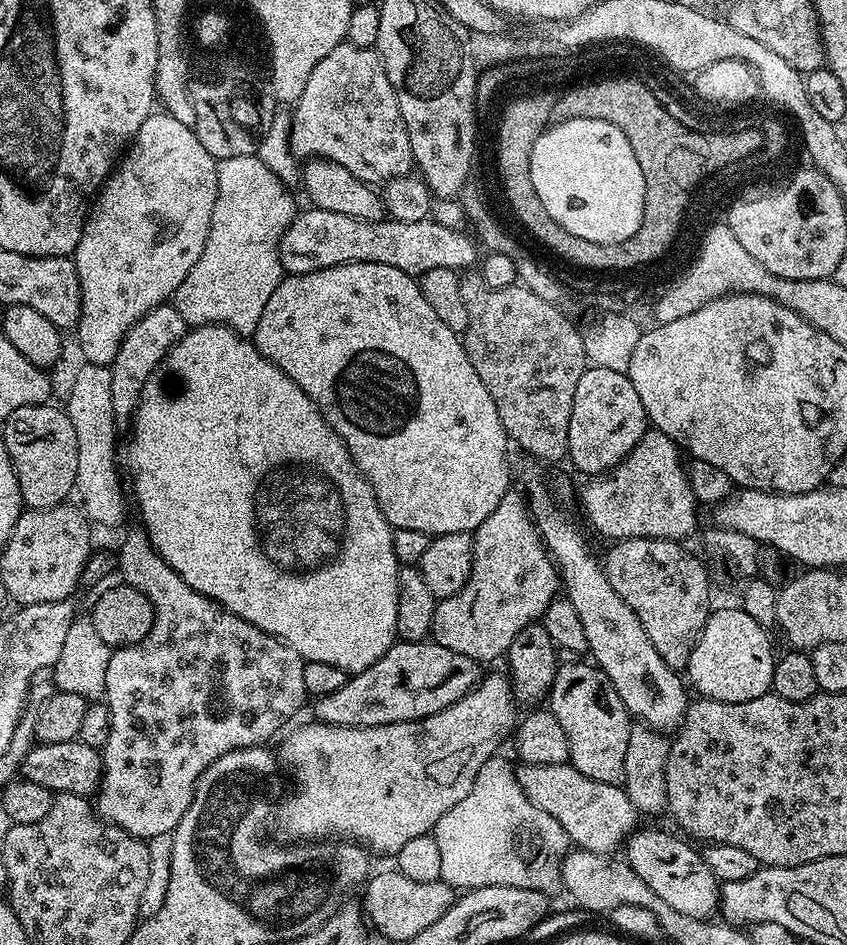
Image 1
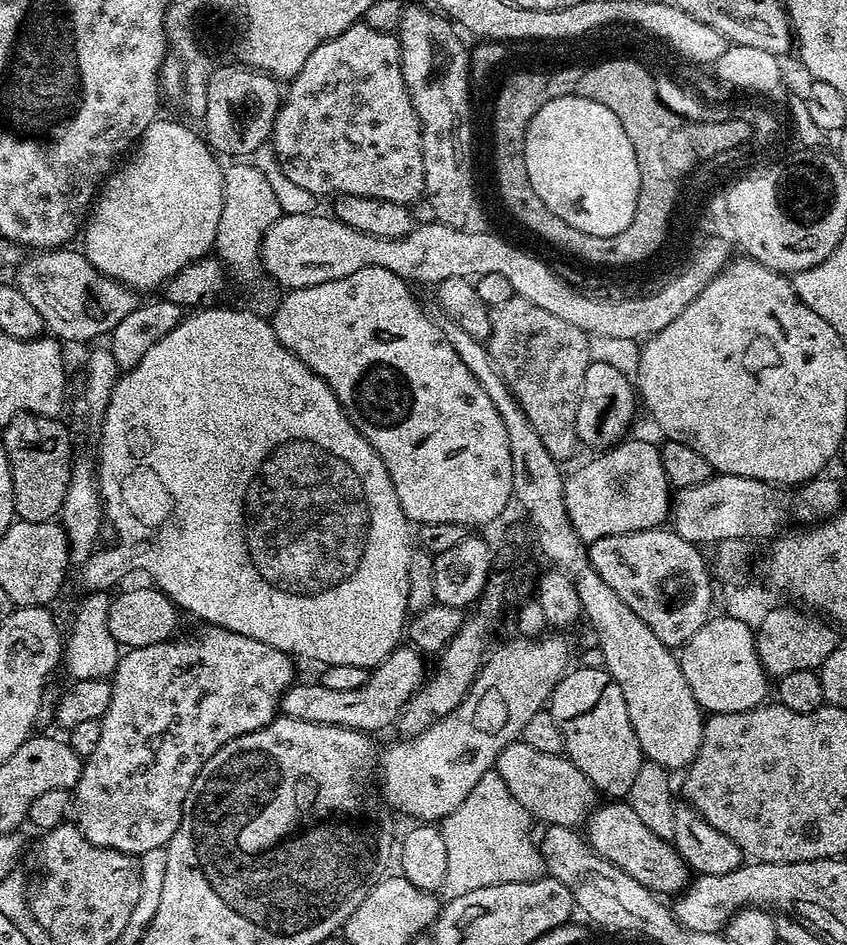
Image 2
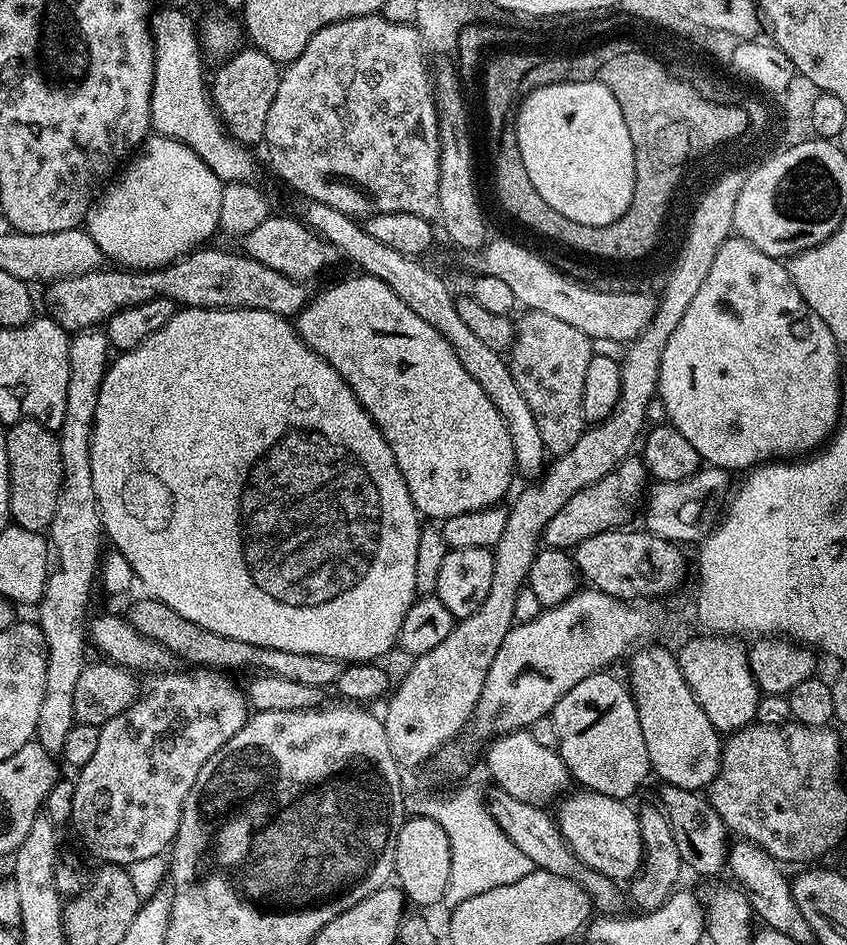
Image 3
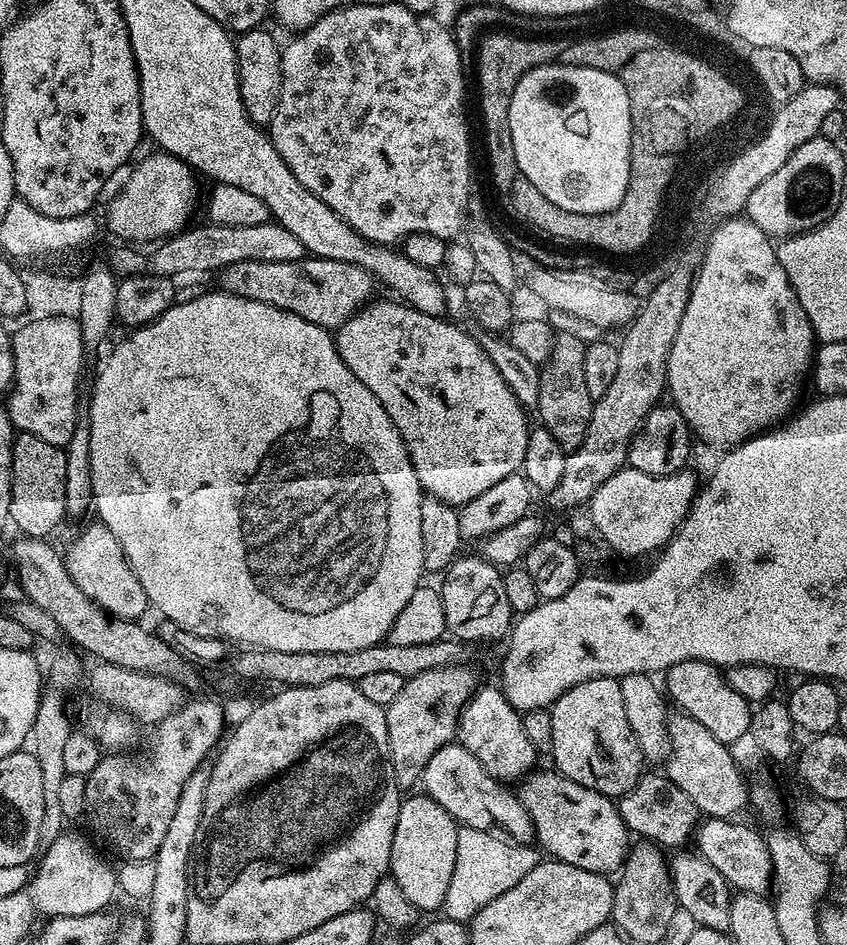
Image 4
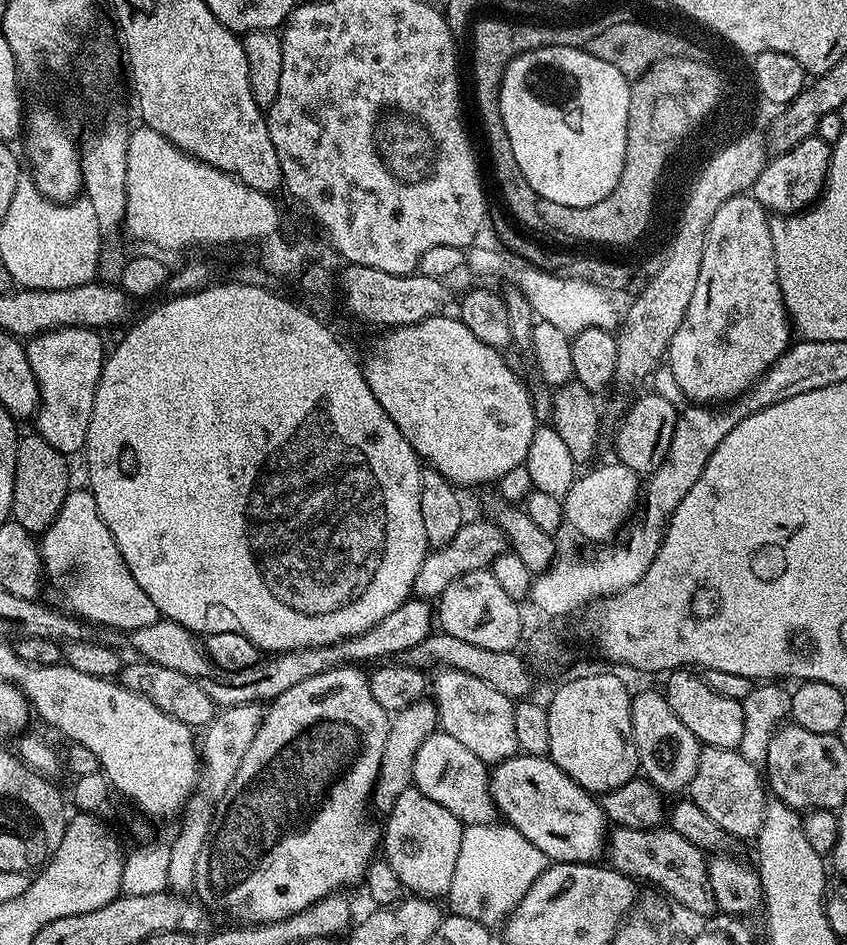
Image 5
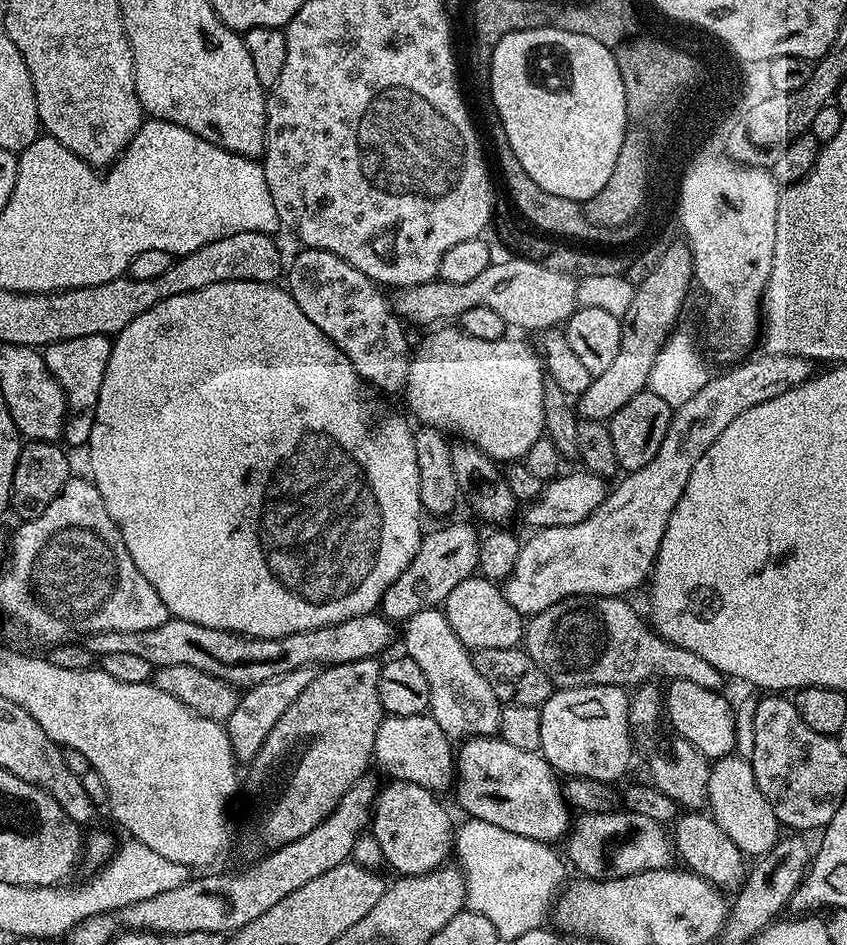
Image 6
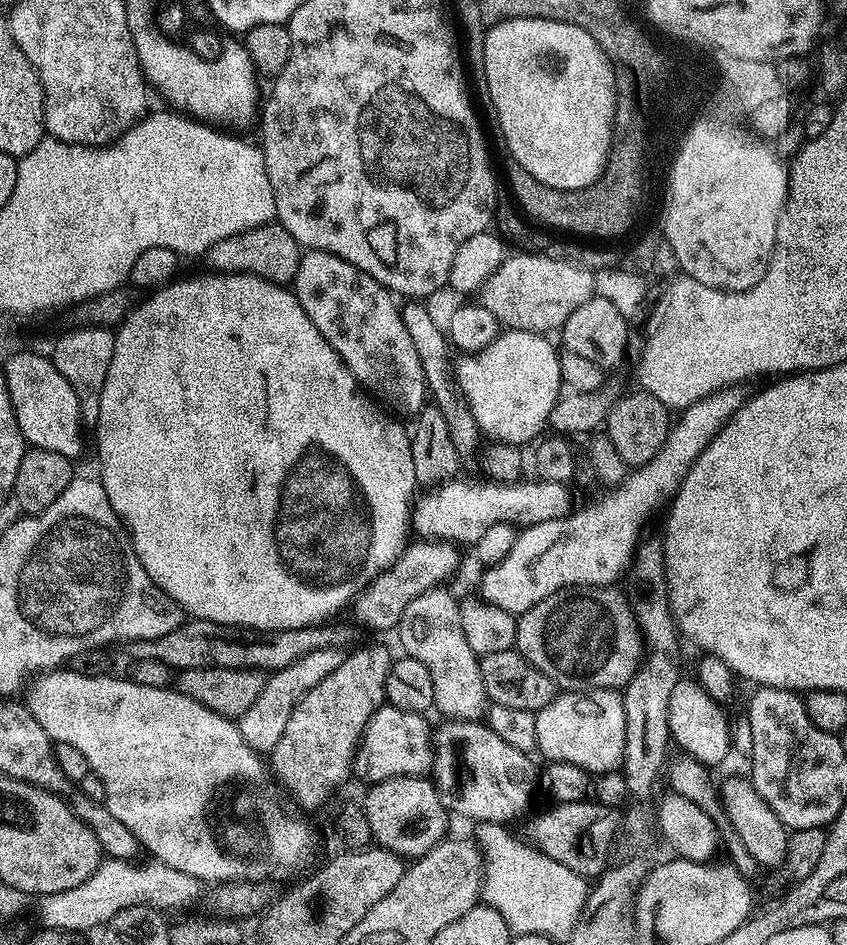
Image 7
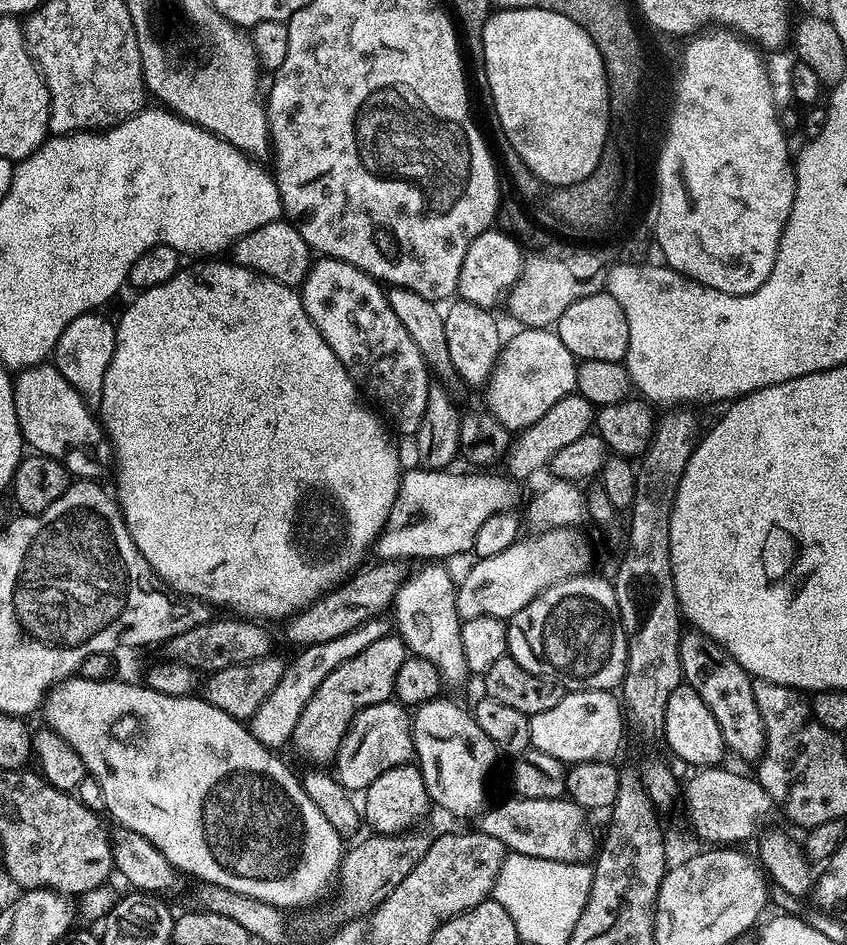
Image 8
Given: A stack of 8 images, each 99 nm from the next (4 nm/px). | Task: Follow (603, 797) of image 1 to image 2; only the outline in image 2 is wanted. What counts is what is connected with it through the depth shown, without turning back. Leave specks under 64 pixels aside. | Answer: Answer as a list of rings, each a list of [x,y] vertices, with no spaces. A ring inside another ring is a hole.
[[[517,742],[502,750],[494,770],[502,782],[506,782],[506,790],[510,790],[512,797],[527,810],[529,816],[537,821],[544,820],[545,825],[579,829],[597,807],[596,788],[567,755],[542,754],[542,750],[534,750],[534,746]]]

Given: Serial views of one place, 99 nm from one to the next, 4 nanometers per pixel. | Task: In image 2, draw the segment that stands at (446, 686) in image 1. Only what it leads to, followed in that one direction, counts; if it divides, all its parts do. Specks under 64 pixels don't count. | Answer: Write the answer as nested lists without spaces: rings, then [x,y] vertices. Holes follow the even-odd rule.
[[[397,646],[390,655],[371,669],[368,681],[358,690],[329,690],[318,682],[312,684],[293,683],[280,698],[280,712],[302,722],[314,722],[326,726],[353,728],[359,732],[377,734],[383,728],[397,723],[400,712],[410,698],[420,689],[426,679],[425,657],[411,646]]]

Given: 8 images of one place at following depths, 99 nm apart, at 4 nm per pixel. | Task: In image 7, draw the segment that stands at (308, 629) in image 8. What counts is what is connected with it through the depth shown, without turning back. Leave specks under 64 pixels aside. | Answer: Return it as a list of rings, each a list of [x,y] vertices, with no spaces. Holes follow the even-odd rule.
[[[420,538],[409,543],[402,555],[390,565],[385,572],[378,574],[368,585],[356,595],[354,609],[356,620],[373,628],[376,632],[384,632],[387,628],[395,629],[399,625],[402,614],[414,598],[426,594],[431,588],[441,587],[452,576],[452,571],[460,564],[461,549],[446,540]]]

